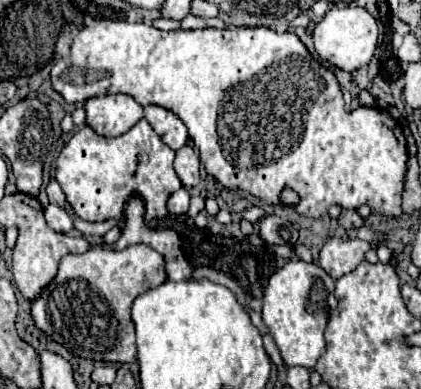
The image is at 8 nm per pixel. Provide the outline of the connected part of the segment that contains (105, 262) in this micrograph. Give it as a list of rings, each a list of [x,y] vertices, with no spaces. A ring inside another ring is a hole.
[[[138,243],[122,251],[96,245],[82,255],[60,259],[56,277],[32,299],[30,313],[40,331],[76,357],[98,363],[128,363],[136,359],[130,305],[138,295],[166,279],[164,257],[150,245]]]

